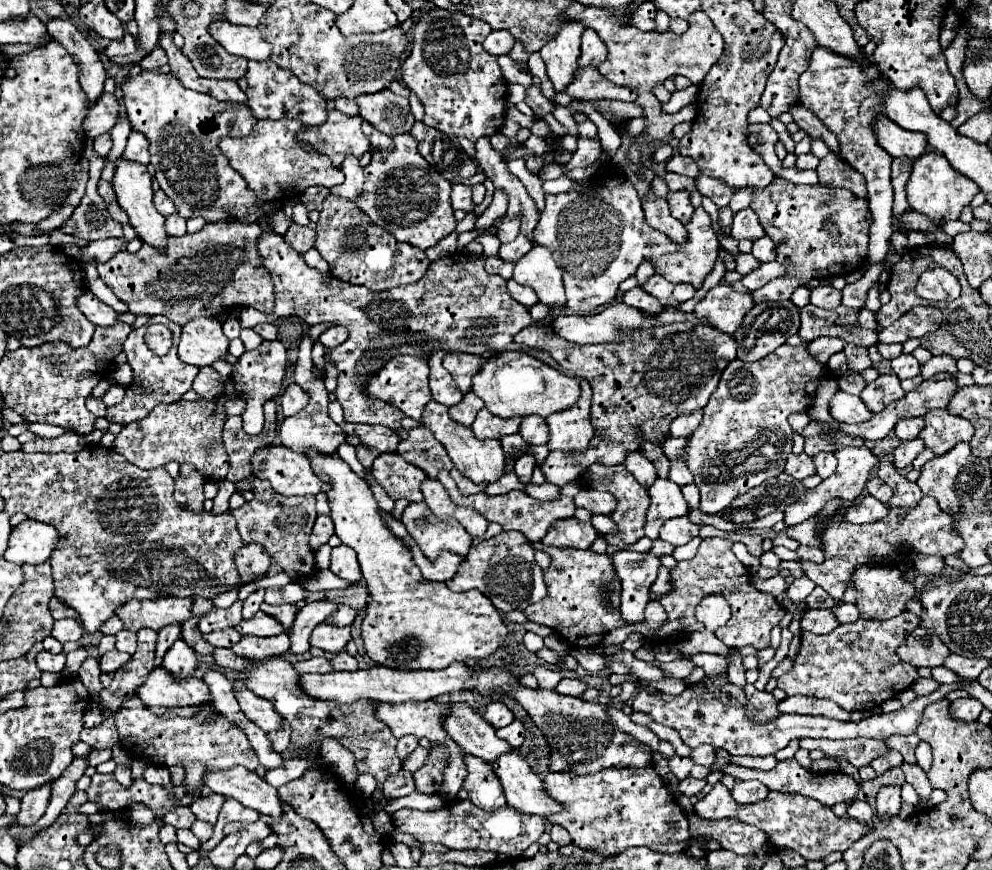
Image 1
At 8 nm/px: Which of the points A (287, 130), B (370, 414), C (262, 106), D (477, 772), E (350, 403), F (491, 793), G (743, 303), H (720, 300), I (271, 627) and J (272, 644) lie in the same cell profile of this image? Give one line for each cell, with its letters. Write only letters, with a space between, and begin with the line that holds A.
A
B E
C
D F
G H
I
J

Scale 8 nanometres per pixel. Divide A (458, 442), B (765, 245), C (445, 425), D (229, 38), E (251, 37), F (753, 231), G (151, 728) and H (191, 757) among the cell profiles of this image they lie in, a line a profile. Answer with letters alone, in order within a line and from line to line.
A C
B
D E
F
G H

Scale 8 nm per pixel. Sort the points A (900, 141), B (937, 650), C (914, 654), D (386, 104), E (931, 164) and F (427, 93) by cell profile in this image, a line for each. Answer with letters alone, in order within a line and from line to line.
A
B C
D
E
F

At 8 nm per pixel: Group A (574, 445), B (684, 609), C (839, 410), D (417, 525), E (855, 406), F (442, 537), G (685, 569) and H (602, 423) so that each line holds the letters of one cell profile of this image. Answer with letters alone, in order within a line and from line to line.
A
B G
C E
D F
H

